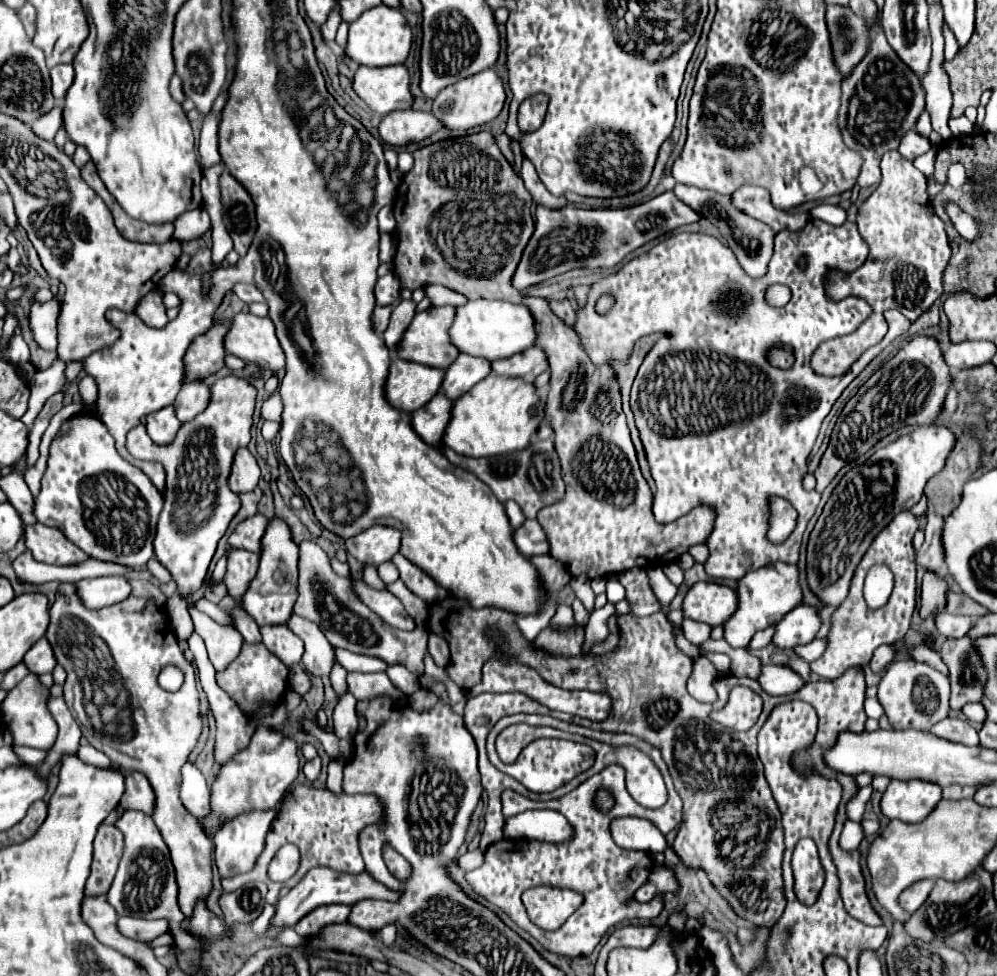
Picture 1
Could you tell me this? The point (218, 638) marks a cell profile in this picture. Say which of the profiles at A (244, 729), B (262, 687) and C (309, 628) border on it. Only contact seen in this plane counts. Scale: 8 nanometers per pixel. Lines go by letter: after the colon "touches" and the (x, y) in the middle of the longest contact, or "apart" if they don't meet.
A: touches (206, 651)
B: touches (232, 661)
C: apart

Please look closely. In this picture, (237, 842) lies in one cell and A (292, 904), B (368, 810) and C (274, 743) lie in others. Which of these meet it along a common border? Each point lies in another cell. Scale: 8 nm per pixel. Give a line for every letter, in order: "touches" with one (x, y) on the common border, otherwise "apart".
A: apart
B: touches (264, 845)
C: touches (242, 814)

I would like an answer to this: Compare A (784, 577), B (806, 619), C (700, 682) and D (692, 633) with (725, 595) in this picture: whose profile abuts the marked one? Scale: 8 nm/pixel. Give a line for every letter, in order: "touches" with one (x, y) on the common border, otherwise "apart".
A: touches (736, 607)
B: apart
C: apart
D: touches (698, 621)

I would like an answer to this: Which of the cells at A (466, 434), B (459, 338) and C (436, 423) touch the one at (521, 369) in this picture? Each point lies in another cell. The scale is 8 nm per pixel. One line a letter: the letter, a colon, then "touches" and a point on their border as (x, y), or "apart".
A: touches (511, 376)
B: touches (513, 354)
C: apart

